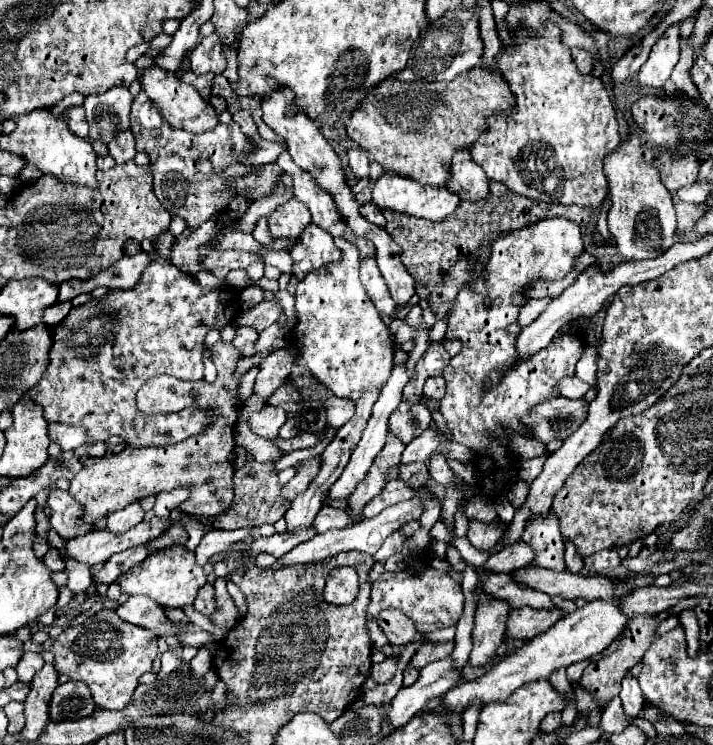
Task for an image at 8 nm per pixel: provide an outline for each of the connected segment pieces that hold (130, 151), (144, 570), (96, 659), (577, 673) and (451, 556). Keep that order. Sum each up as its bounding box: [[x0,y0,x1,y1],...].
[[109,129,135,163],[117,545,207,607],[42,615,159,711],[566,660,589,682],[446,546,465,574]]

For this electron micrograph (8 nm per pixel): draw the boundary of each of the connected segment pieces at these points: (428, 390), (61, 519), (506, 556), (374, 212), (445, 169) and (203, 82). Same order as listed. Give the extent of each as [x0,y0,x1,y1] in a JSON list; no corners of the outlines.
[[423,377,445,401],[47,489,95,539],[483,541,535,573],[359,203,385,227],[345,65,513,185],[181,71,213,101]]

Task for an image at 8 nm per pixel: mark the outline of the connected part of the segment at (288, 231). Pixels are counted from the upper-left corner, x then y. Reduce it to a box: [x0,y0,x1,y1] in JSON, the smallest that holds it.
[269,201,311,239]

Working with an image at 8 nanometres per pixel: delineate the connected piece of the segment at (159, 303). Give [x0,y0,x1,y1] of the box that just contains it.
[29,259,239,447]

